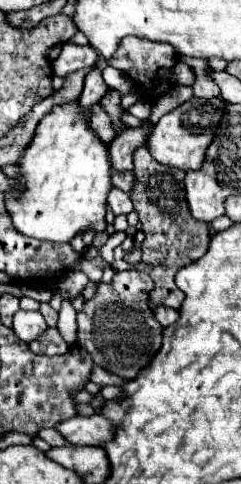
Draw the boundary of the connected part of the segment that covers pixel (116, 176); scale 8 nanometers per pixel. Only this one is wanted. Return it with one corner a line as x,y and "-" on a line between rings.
113,171
113,185
125,193
129,193
135,185
135,175
133,173
115,173

